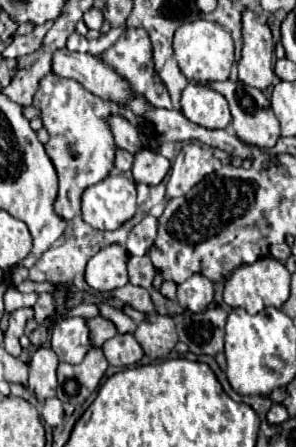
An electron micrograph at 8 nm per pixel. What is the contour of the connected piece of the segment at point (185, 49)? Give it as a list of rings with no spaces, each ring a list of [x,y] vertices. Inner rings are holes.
[[[198,19],[178,27],[178,31],[174,33],[174,57],[184,77],[192,83],[226,81],[230,75],[230,69],[236,65],[232,35],[222,25],[216,25],[206,19]]]

